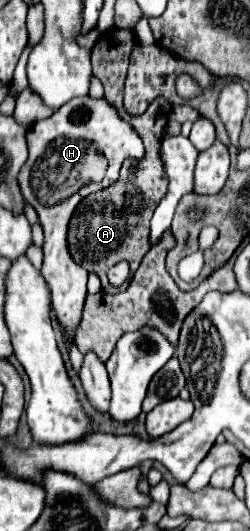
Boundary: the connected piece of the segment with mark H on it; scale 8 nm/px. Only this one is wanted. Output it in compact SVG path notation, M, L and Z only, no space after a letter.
M90 96L74 98L56 110L54 116L34 122L26 132L26 142L28 160L18 172L18 186L24 200L36 208L44 230L42 274L52 290L52 310L56 322L64 330L66 340L74 342L86 300L88 272L74 264L68 254L66 232L70 216L84 196L114 184L122 162L126 158L140 160L144 148L140 136L136 136L130 124L122 122L108 102L94 100Z

